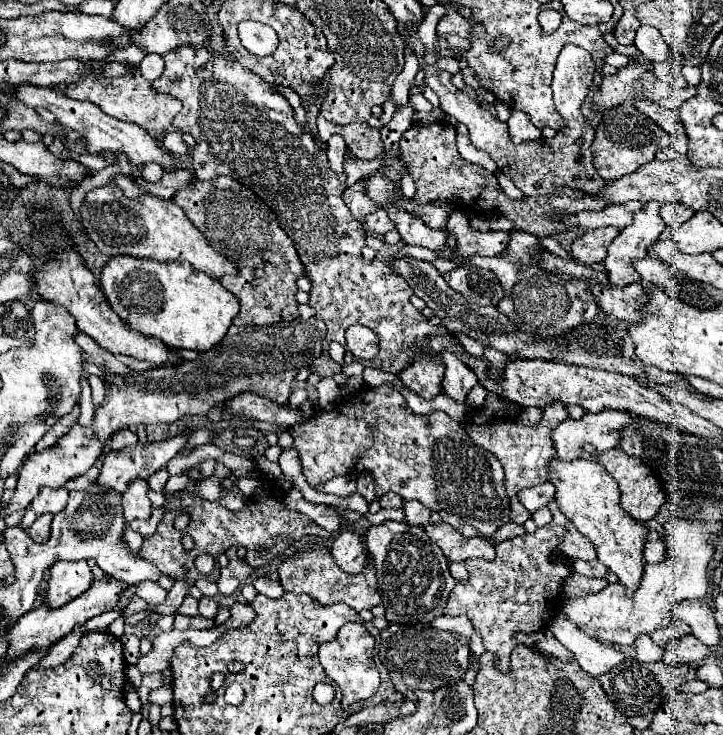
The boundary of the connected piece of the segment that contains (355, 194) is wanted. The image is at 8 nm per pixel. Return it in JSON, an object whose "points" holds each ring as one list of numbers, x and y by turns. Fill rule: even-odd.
{"points":[[357,182,345,190,345,204,351,210,353,218,359,222,363,222,363,216,377,210,377,204,373,204,373,200,367,198,363,182]]}

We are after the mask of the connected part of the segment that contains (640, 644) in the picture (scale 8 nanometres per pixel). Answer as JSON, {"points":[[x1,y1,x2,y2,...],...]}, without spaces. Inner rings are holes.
{"points":[[639,636,639,638,631,644,631,648,635,650,635,658,637,658,639,662,659,662,661,656,663,656,661,648,659,648,657,644,653,644,653,640,651,640,649,636]]}

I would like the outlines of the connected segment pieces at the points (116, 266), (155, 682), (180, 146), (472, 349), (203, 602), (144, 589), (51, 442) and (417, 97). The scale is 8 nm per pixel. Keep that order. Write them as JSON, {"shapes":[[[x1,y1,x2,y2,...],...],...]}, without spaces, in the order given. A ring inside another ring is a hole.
{"shapes":[[[113,256,103,266,99,284,113,312,131,324,131,328,145,336,155,336,177,350,205,352,213,348,239,312,239,302,229,290,185,262]],[[143,674,143,682,141,682,139,690,137,690,141,702,147,704,147,696,149,696,149,692,155,690,155,688,159,688,161,684,163,684,163,676,161,676,161,674]],[[173,130,173,132,167,132,167,134,163,136,163,150,179,158,179,156,185,156,189,148,187,148,185,140,181,138,181,132]],[[458,334,457,338,464,349,471,355,481,357,484,353,484,346,481,343,477,343,472,338,465,334]],[[201,598,199,600,199,614,205,618,213,618,219,610,219,604,213,598]],[[141,582,141,584,135,584,135,594,139,596,139,598,143,598,149,606,157,606,157,604,163,604,165,602,165,596,167,596,167,592,159,586,159,584,155,584,155,582]],[[75,406,69,416,63,416,63,418,43,436,43,440,37,444,37,448,39,448,39,450,45,450,45,448,49,448,49,446,55,446,55,442,57,442,65,432,69,432,69,426,77,420,77,416,79,416,79,408]],[[411,94,411,96,409,96,409,104,411,104,411,108,413,108,415,112,421,112,421,110,431,112,431,110,433,110,431,102,429,102,423,94]]]}

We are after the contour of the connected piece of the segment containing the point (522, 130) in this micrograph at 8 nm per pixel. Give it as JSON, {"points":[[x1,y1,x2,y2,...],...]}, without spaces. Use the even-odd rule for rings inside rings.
{"points":[[519,110,511,112,507,126,509,126,509,136,511,136,513,144,521,144,521,142,527,142,527,140,541,138,541,130,537,126,533,126,529,122,529,116,519,112]]}

